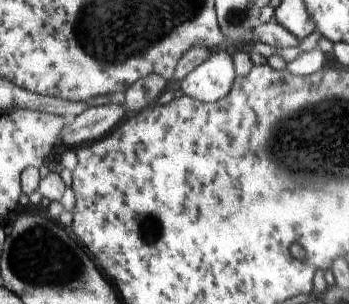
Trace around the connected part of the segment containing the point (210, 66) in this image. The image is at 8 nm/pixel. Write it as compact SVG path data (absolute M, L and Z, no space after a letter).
M227 51L212 52L210 58L207 58L200 66L197 66L187 77L181 81L183 94L190 98L202 101L203 103L215 103L228 97L231 93L231 86L235 79L233 62Z

